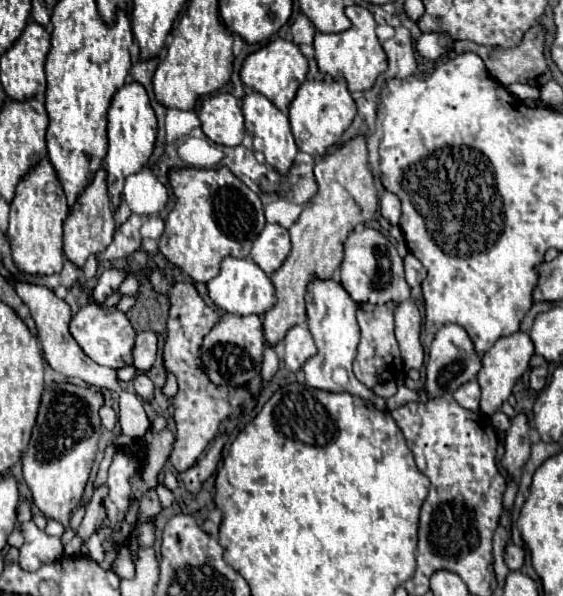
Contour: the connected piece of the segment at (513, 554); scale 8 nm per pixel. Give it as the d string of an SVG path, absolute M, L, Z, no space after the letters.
M508 543L506 553L504 553L504 561L510 569L520 569L524 563L524 549L514 545L514 543Z

